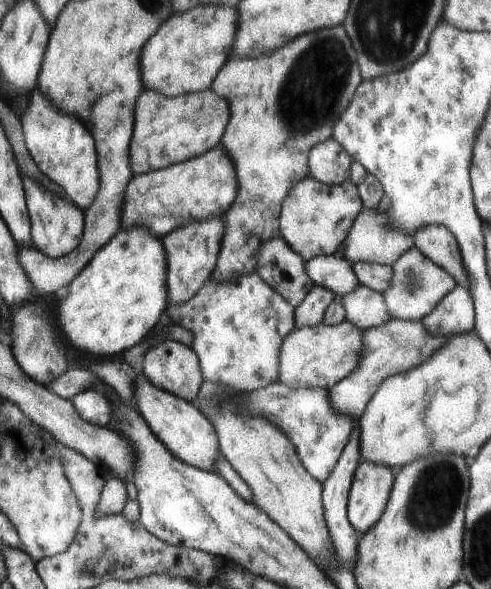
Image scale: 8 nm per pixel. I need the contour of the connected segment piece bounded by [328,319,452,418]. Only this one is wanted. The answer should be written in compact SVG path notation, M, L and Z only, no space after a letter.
M392 319L386 324L375 329L368 329L363 332L363 357L359 362L359 369L355 370L344 380L338 381L332 388L331 403L339 412L360 418L364 414L371 398L379 390L387 378L394 375L408 372L426 362L437 350L447 344L452 336L435 335L431 333L422 321L403 321Z

